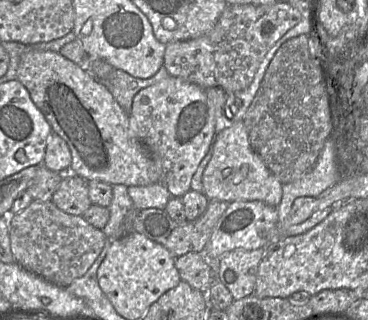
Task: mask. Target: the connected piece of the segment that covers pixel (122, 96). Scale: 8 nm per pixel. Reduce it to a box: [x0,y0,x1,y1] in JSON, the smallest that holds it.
[98,66,170,114]

